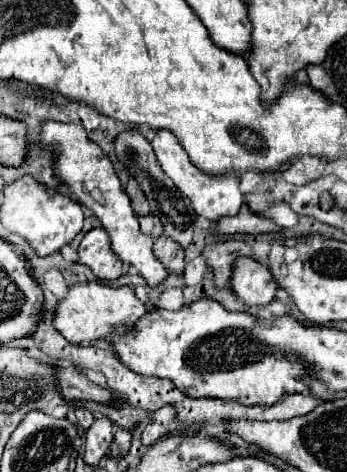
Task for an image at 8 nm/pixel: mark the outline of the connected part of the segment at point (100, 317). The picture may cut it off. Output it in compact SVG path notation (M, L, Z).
M84 282L84 284L72 284L68 286L68 294L58 300L54 308L54 320L52 326L72 344L84 342L84 340L96 340L106 338L108 334L122 334L128 332L130 326L138 318L146 314L146 306L134 296L134 290L128 286L122 288L110 288L100 282Z

